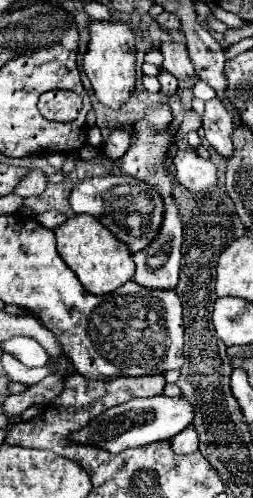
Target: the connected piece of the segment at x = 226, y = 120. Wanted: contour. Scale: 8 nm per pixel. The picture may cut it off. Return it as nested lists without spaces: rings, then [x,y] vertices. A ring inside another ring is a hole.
[[[208,100],[206,102],[206,110],[202,114],[202,128],[206,132],[206,140],[210,142],[210,146],[214,150],[218,150],[218,154],[222,154],[224,158],[232,156],[232,132],[234,132],[234,120],[232,116],[226,112],[226,108],[222,106],[220,100]]]

